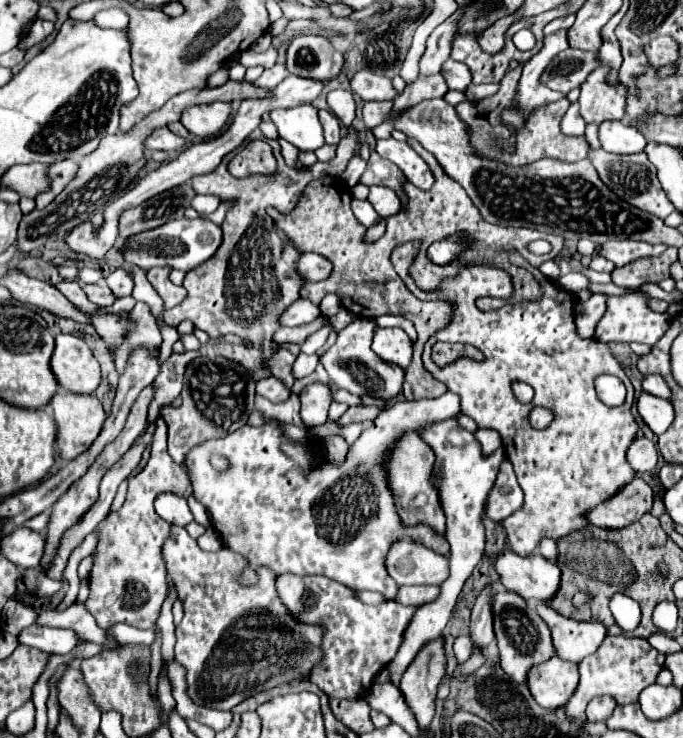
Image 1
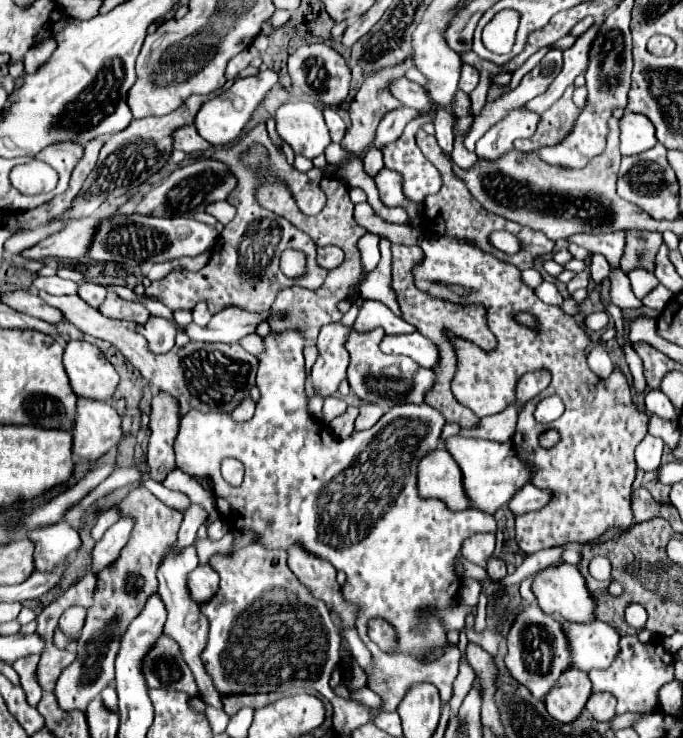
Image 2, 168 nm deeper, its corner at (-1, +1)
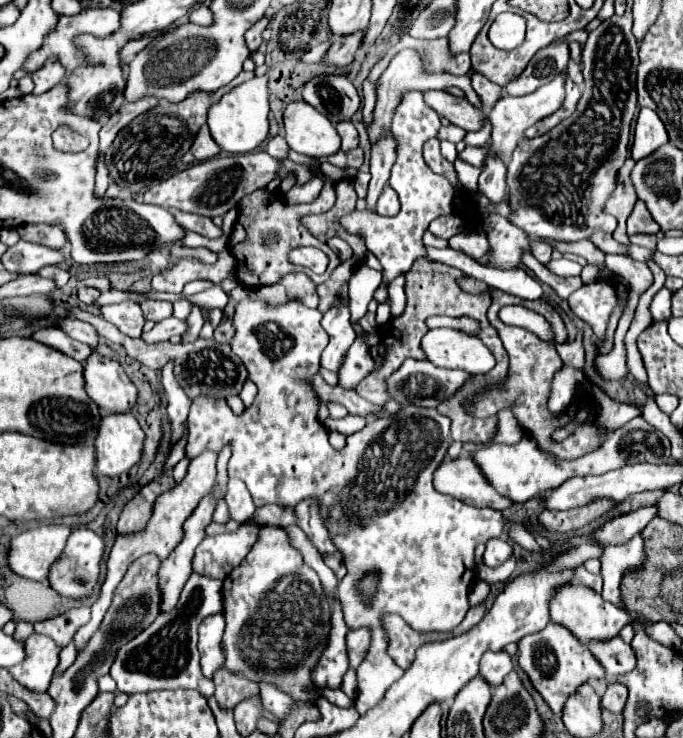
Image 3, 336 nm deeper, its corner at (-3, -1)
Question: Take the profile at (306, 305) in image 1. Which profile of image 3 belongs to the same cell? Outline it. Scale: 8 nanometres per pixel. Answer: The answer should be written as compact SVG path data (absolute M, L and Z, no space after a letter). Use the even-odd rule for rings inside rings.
M169 317L161 323L157 323L151 331L145 331L141 337L147 341L147 343L155 343L155 341L167 341L169 337L173 335L185 335L187 333L187 323L185 321L179 321L175 317Z

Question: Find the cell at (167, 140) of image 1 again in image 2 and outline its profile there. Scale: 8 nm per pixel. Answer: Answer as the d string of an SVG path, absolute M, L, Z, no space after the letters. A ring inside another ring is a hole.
M185 125L183 129L175 131L175 149L185 153L199 153L209 149L211 143L203 141L203 137L197 133L195 125Z

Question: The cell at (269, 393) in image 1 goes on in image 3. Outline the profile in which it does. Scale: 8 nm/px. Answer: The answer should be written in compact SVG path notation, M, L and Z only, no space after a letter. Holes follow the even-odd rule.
M245 299L237 305L233 317L237 333L231 341L231 349L245 363L249 377L257 385L259 393L253 405L247 407L241 415L232 413L225 399L197 397L189 411L189 437L185 445L185 457L193 459L205 451L221 453L225 445L231 445L229 477L237 477L247 485L255 507L263 507L267 503L295 507L297 503L301 503L301 499L307 497L313 497L317 499L317 503L321 503L321 515L325 515L325 525L329 527L333 545L343 555L343 563L347 568L347 574L336 592L341 607L345 607L345 623L349 629L367 627L371 631L371 647L363 663L357 667L355 709L365 715L365 711L373 709L375 703L385 697L385 691L405 673L385 653L387 637L379 623L381 613L401 615L419 633L443 633L455 629L469 611L467 595L469 585L475 579L475 545L503 537L503 519L501 513L495 509L471 507L455 497L441 495L433 489L433 471L445 459L447 447L451 443L451 421L437 409L405 405L387 421L385 417L371 419L365 429L349 437L349 445L345 449L333 449L329 445L327 427L317 419L321 401L317 399L317 393L311 385L311 377L319 373L319 355L327 343L327 335L319 321L321 313L317 309L301 305L299 301L289 301L287 305L273 309L251 299ZM393 423L397 425L399 441L395 447L387 447L387 427ZM373 571L377 577L375 599L371 595L363 595L357 585Z

